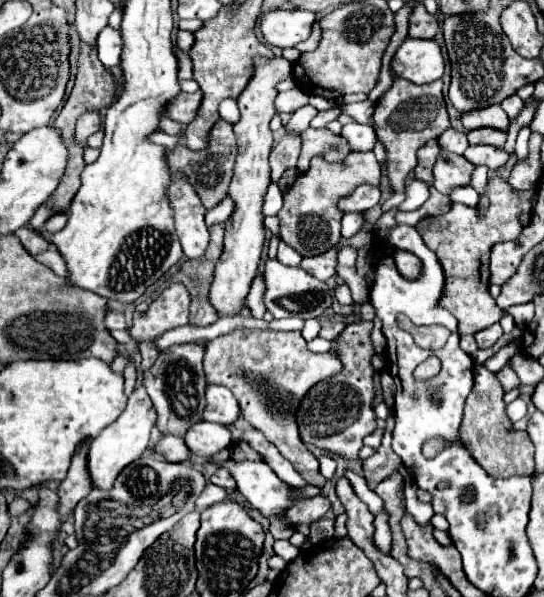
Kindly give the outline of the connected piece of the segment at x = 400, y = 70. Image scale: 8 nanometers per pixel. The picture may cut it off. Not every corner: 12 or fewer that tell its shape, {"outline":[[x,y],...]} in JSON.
{"outline":[[405,38],[391,68],[415,84],[443,76],[435,40]]}

